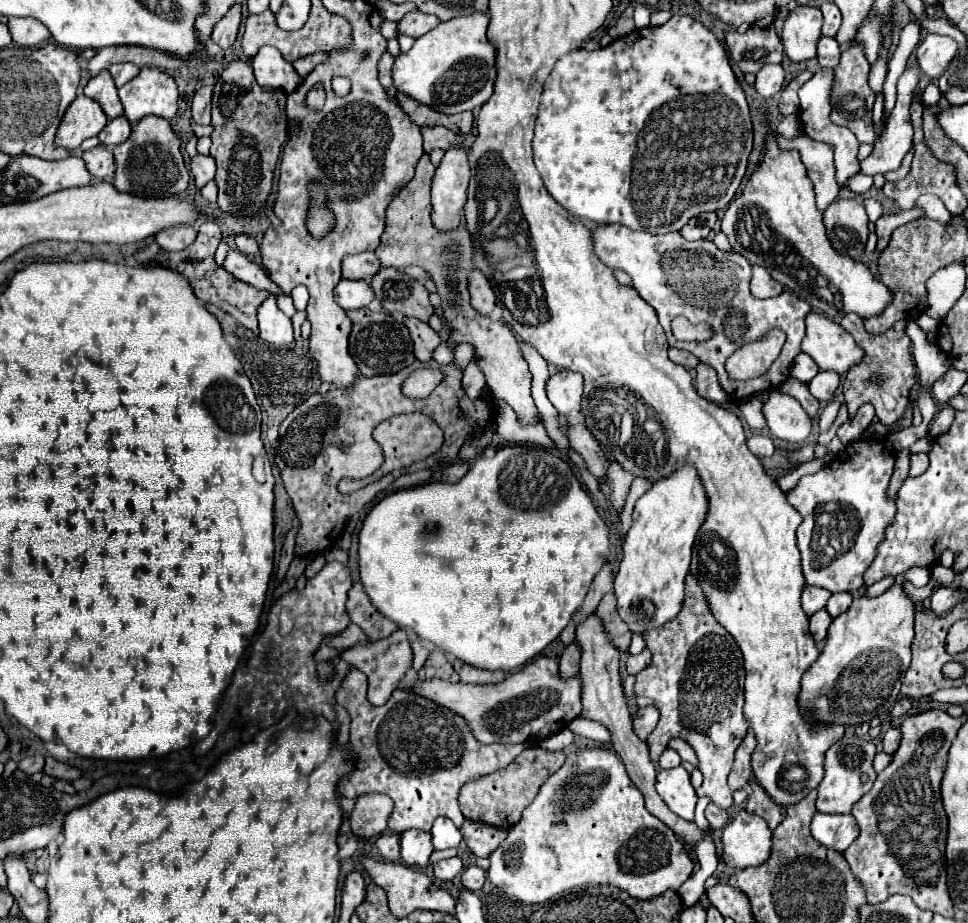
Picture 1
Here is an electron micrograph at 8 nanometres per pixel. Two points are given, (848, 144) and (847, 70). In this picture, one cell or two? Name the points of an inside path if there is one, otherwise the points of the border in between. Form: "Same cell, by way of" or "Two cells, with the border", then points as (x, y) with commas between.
Two cells, with the border (834, 70), (835, 81), (833, 92), (831, 92), (831, 120), (836, 125), (848, 128), (856, 135), (856, 139), (861, 144)

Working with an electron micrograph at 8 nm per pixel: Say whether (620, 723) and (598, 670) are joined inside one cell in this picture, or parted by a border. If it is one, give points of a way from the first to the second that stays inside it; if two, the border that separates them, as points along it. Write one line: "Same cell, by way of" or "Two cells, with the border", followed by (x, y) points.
Same cell, by way of (604, 698)

